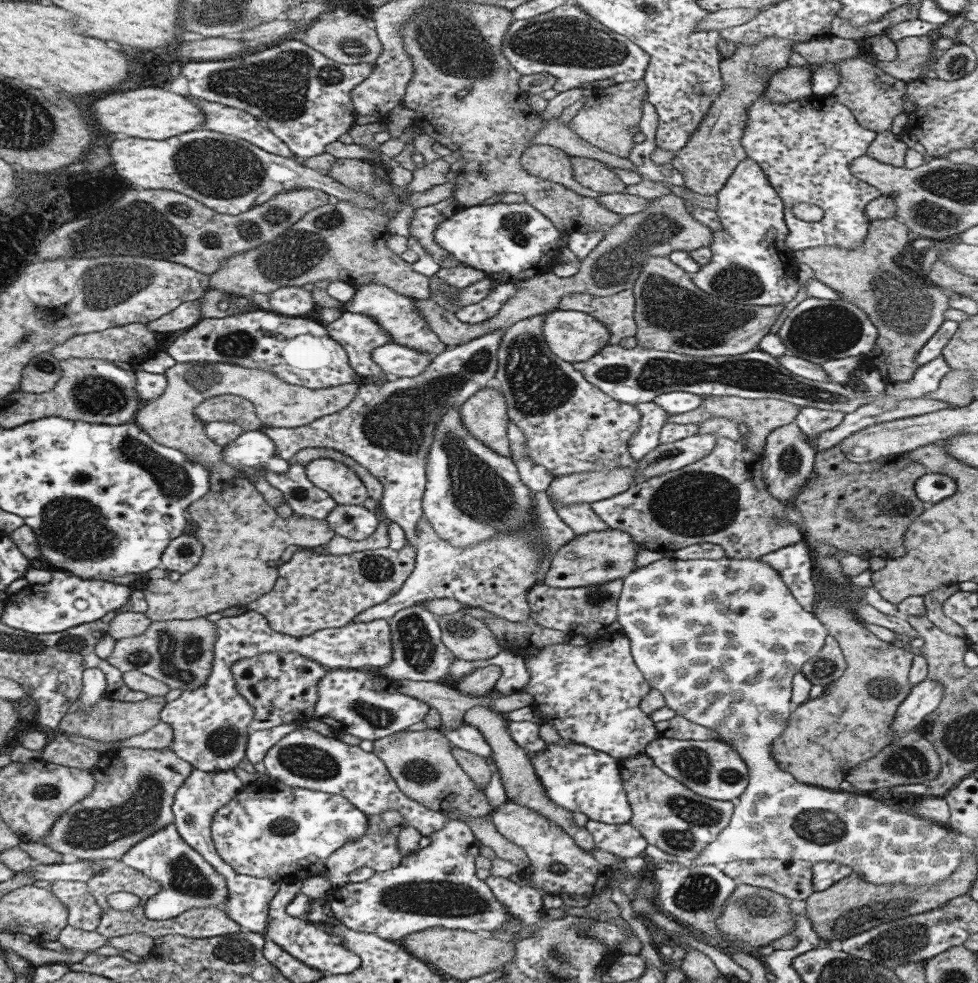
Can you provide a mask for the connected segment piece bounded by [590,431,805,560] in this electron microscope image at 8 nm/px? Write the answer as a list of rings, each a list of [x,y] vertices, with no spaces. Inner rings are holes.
[[[749,431],[740,440],[719,437],[704,459],[661,476],[632,483],[624,492],[591,503],[592,510],[609,528],[628,532],[638,545],[663,553],[710,543],[721,546],[728,558],[756,560],[779,548],[799,543],[805,536],[785,520],[784,505],[768,492],[762,473],[764,455],[751,452],[747,447],[748,439]]]

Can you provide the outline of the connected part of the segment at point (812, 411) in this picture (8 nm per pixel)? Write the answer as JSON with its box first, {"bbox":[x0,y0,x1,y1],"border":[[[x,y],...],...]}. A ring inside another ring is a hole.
{"bbox":[794,407,844,436],"border":[[[800,407],[794,421],[805,436],[816,436],[825,430],[836,428],[844,418],[844,411],[822,410],[813,407]]]}

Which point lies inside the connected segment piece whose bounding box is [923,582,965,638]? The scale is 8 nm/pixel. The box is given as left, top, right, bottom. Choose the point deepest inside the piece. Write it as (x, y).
(933, 601)

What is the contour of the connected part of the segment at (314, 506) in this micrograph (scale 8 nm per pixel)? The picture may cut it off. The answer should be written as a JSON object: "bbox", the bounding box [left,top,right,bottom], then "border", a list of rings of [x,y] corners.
{"bbox":[266,463,337,520],"border":[[[290,463],[290,470],[284,474],[274,474],[266,471],[266,480],[282,492],[285,502],[292,508],[296,515],[302,515],[310,519],[322,520],[337,505],[337,502],[324,489],[312,484],[306,476],[305,466]]]}

